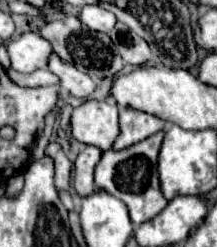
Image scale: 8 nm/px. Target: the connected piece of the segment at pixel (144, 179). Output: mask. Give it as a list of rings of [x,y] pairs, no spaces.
[[[163,131],[139,141],[127,149],[105,151],[95,169],[97,187],[103,187],[105,191],[113,193],[117,199],[121,199],[129,207],[129,215],[131,215],[131,221],[135,227],[153,219],[169,203],[161,191],[159,171],[157,171],[161,143],[163,143]]]

